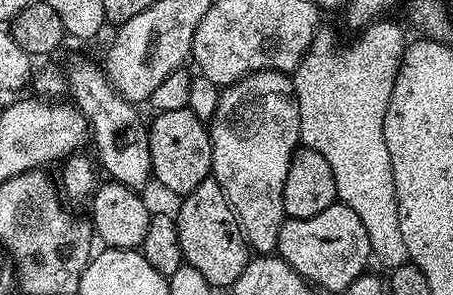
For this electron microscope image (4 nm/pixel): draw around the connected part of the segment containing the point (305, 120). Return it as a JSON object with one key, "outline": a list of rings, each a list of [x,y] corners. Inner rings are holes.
{"outline":[[[388,18],[381,19],[379,22],[373,22],[359,33],[360,36],[353,42],[349,48],[339,48],[336,45],[336,36],[332,32],[317,31],[316,36],[312,39],[312,44],[308,47],[308,52],[302,58],[302,62],[298,65],[295,72],[291,73],[292,85],[296,91],[296,101],[300,107],[300,144],[313,148],[318,154],[322,154],[322,158],[326,158],[326,162],[330,162],[330,170],[334,174],[334,182],[336,183],[336,199],[341,204],[350,206],[350,210],[354,210],[354,214],[358,214],[358,219],[362,221],[362,226],[366,229],[366,238],[370,238],[370,246],[372,247],[372,256],[380,259],[388,270],[409,263],[408,251],[406,245],[402,242],[402,229],[398,227],[398,198],[395,194],[394,171],[391,170],[390,153],[386,146],[386,137],[383,134],[383,120],[386,118],[386,110],[390,105],[391,91],[394,90],[395,78],[399,72],[400,63],[403,60],[404,49],[406,47],[406,39],[404,40],[404,32],[396,24],[391,24]]]}

